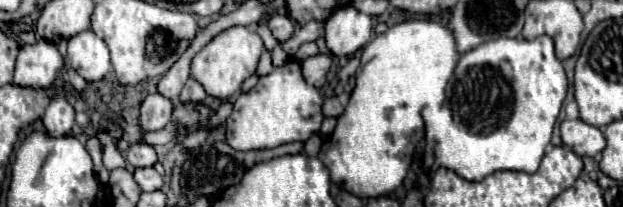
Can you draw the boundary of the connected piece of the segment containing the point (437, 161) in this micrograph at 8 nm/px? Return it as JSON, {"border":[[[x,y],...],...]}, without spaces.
{"border":[[[538,36],[534,40],[518,38],[496,38],[482,42],[470,52],[460,56],[460,62],[448,80],[446,98],[440,108],[424,108],[422,118],[425,126],[425,152],[422,167],[433,173],[444,167],[454,170],[466,180],[482,180],[496,170],[520,170],[536,172],[550,144],[554,122],[560,114],[562,102],[568,92],[568,80],[562,62],[554,54],[552,38]]]}

